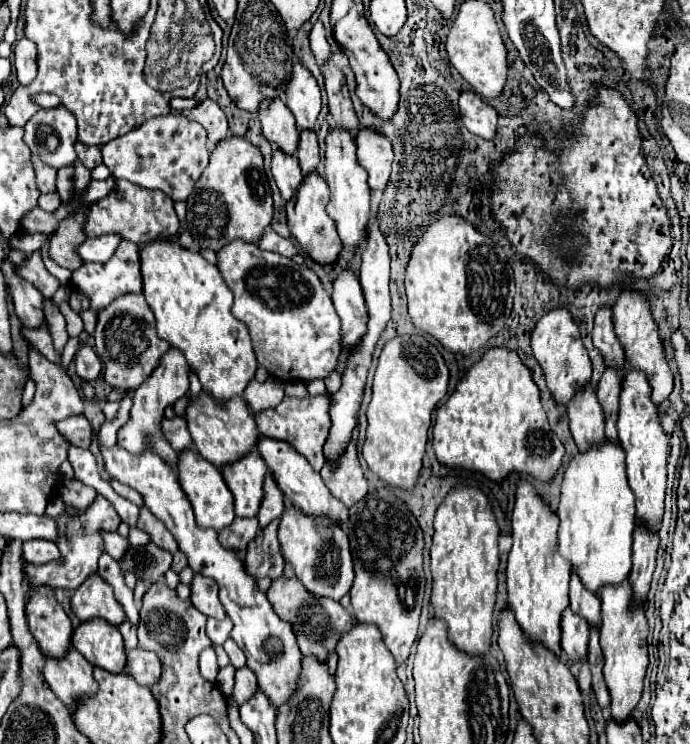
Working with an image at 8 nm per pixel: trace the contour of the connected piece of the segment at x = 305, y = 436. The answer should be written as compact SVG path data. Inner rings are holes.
M284 397L284 401L274 407L266 409L266 413L258 413L256 421L260 425L260 433L270 439L286 441L290 443L300 455L308 459L308 463L320 471L324 467L324 455L322 455L322 445L326 441L328 429L330 429L330 415L328 415L328 405L330 401L326 397Z

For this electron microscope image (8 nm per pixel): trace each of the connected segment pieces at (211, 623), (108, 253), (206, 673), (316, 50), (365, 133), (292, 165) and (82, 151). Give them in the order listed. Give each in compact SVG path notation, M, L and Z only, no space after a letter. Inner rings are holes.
M228 617L222 619L222 621L218 621L218 619L208 619L206 633L208 633L208 637L212 639L212 643L222 645L222 643L228 639L230 629L232 629L232 625L230 625L230 619L228 619Z
M118 233L100 235L100 237L90 237L90 239L78 249L78 253L80 253L80 257L82 257L84 261L104 263L104 261L108 261L108 259L116 253L116 249L118 249L120 243L122 243L122 235L118 235Z
M212 647L204 649L204 651L200 653L200 675L202 675L206 681L216 683L218 671L220 671L220 667L218 667L218 663L216 663L216 653L214 653L214 649L212 649Z
M320 19L314 23L314 27L310 31L310 47L312 47L312 53L320 65L324 65L330 59L332 49L326 41L326 31L324 31L324 25Z
M362 127L356 135L356 147L358 165L366 169L370 189L386 191L386 183L392 169L392 143L388 141L388 137Z
M274 149L272 155L272 175L276 179L276 185L282 193L282 197L288 201L290 197L294 197L298 185L302 183L302 171L298 165L296 155L288 155L280 149Z
M76 143L76 153L78 153L78 159L88 169L94 169L96 165L100 165L100 147L88 147L82 143Z

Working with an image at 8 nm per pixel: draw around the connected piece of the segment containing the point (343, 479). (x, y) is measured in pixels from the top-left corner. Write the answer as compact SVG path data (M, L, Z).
M354 431L352 443L348 445L346 453L342 455L342 461L338 463L336 471L330 471L328 465L320 471L320 475L326 483L326 487L330 489L330 493L336 499L344 501L344 505L348 505L348 507L362 501L368 493L368 483L362 475L358 455L356 455L356 437L358 437L358 431Z

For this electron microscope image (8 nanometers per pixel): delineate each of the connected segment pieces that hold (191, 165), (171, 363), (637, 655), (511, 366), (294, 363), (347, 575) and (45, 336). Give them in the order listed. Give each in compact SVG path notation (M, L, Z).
M172 111L166 117L150 119L146 125L108 141L102 147L102 157L116 179L126 179L146 189L160 189L174 201L186 201L208 165L210 149L206 131L198 123L186 121Z
M170 349L170 353L166 353L166 357L162 357L162 365L158 365L158 369L154 369L154 373L148 377L146 385L138 387L134 391L134 405L130 409L130 419L126 421L126 425L122 425L118 429L118 445L124 447L126 451L140 455L142 451L150 449L154 453L158 453L162 457L162 461L166 461L170 467L178 465L178 453L170 447L168 439L162 433L162 421L164 421L164 409L168 405L174 405L180 397L184 397L188 393L188 375L190 375L190 367L186 365L186 359L182 357L182 353L178 353L178 349Z
M624 581L622 585L616 585L614 589L602 589L602 627L600 627L600 647L604 651L604 681L610 691L610 709L612 719L622 725L628 721L632 709L638 705L642 697L642 683L648 667L648 649L646 649L646 637L648 637L648 621L644 617L644 609L630 611L630 583Z
M494 347L468 369L452 397L438 409L434 451L442 465L480 473L502 483L510 473L532 475L548 483L562 467L564 445L550 429L530 369L514 351Z
M242 239L232 241L218 251L218 269L234 293L232 313L236 319L248 325L256 359L272 377L278 377L282 381L310 383L314 379L324 379L334 369L342 351L342 325L330 295L312 269L306 265L296 265L290 257L262 251L258 245L246 243Z
M286 507L278 529L280 547L284 559L294 567L296 577L306 587L306 591L316 597L330 597L340 601L352 587L354 569L352 569L352 553L348 545L348 537L340 525L326 525L326 521L314 521L304 513L298 513L294 507Z
M44 325L42 329L22 329L26 341L30 345L34 345L40 353L44 353L46 359L54 361L56 365L60 365L60 355L54 351L54 345L52 345L52 337L48 333L48 327Z

